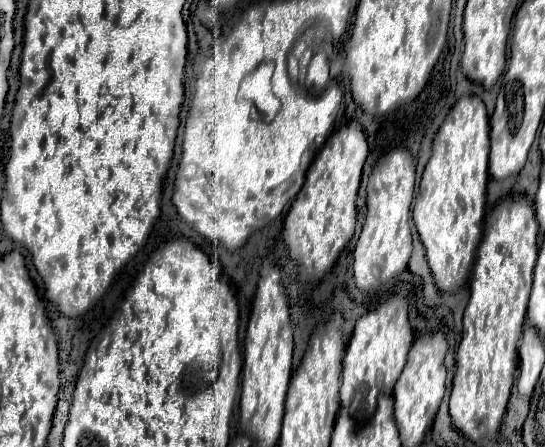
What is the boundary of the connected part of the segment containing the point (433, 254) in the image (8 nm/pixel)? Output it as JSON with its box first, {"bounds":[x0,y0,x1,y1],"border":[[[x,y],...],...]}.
{"bounds":[414,96,490,292],"border":[[[464,96],[452,106],[434,138],[432,158],[426,164],[418,198],[414,202],[414,222],[426,248],[430,272],[442,292],[458,292],[470,278],[472,262],[482,240],[488,154],[490,122],[486,106],[476,96]]]}

